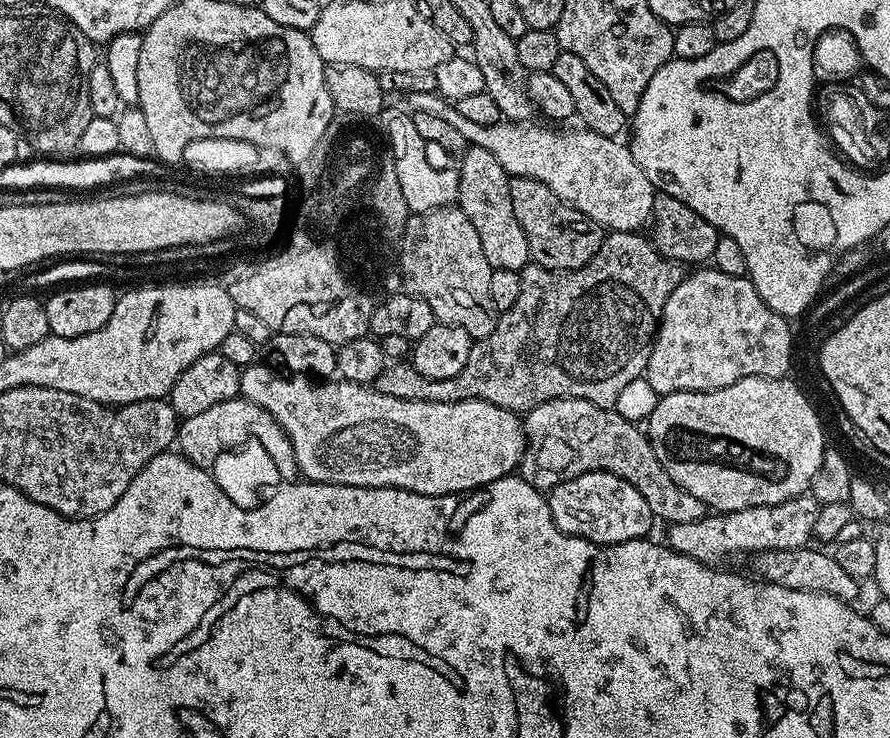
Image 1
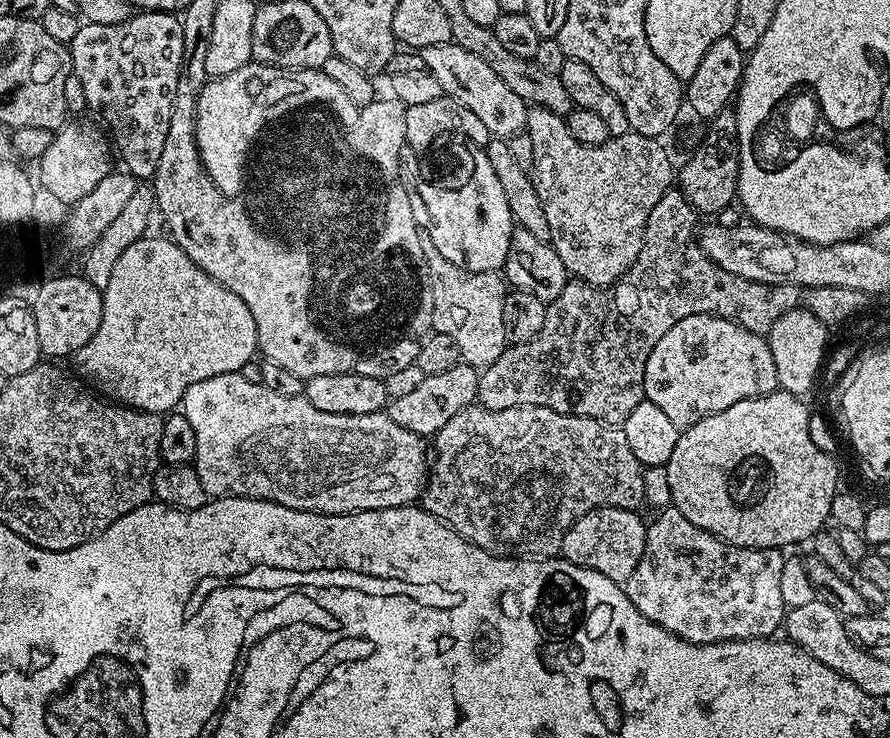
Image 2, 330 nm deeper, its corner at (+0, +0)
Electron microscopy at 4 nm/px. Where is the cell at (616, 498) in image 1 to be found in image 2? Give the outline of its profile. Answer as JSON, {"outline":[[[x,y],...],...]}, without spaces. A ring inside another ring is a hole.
{"outline":[[[594,508],[583,514],[576,522],[565,530],[560,552],[563,559],[590,570],[598,570],[598,574],[606,574],[606,578],[623,582],[634,574],[634,566],[638,566],[638,558],[642,558],[642,550],[646,546],[648,533],[645,521],[640,521],[641,513],[630,509]]]}

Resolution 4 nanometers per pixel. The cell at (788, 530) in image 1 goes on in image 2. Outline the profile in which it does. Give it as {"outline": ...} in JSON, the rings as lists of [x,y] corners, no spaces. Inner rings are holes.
{"outline":[[[671,506],[665,507],[659,514],[661,516],[653,524],[647,525],[646,546],[642,550],[642,558],[638,558],[638,566],[634,566],[634,574],[630,574],[630,578],[622,584],[630,602],[634,602],[634,606],[638,606],[638,610],[646,614],[646,618],[650,618],[652,622],[662,626],[673,636],[687,641],[688,644],[716,644],[719,640],[762,640],[775,637],[781,631],[786,615],[782,602],[782,566],[786,559],[785,553],[779,548],[743,548],[728,544],[714,534],[694,526],[694,522],[690,522],[677,508]]]}

